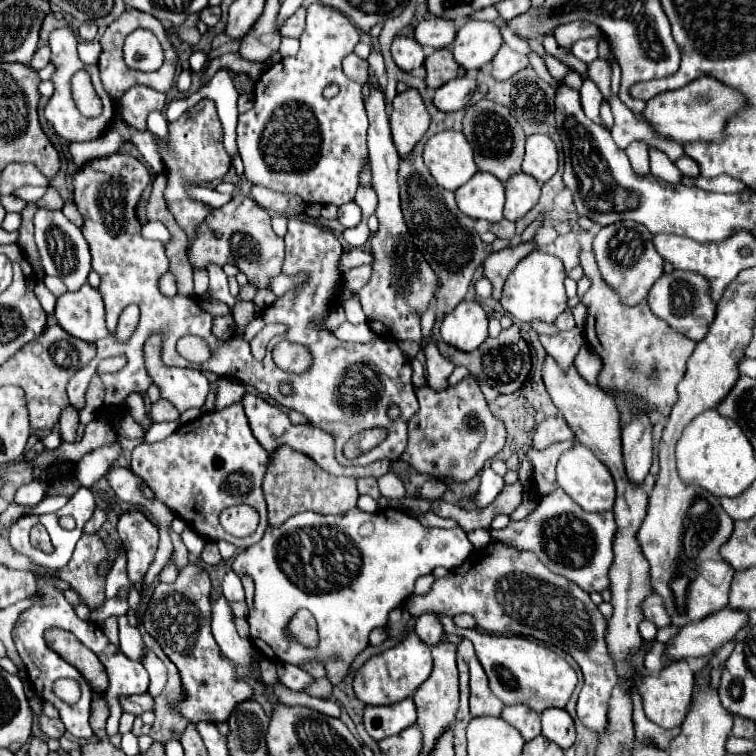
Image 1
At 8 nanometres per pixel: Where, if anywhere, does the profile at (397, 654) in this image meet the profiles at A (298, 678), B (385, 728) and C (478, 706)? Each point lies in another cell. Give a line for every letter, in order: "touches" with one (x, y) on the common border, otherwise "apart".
A: apart
B: touches (387, 704)
C: apart

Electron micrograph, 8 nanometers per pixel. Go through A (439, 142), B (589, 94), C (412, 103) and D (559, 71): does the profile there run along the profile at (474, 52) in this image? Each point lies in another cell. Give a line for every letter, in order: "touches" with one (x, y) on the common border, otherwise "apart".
A: apart
B: apart
C: apart
D: apart

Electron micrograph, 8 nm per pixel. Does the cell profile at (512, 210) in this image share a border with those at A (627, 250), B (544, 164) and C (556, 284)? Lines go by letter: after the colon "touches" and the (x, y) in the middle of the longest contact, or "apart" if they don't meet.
A: apart
B: touches (532, 177)
C: apart

